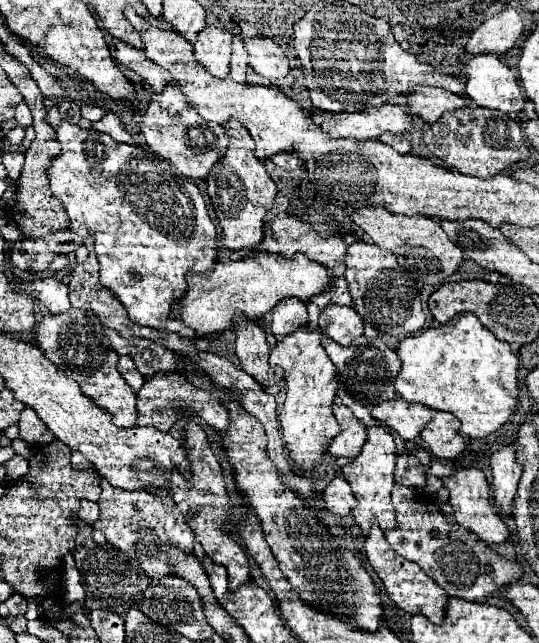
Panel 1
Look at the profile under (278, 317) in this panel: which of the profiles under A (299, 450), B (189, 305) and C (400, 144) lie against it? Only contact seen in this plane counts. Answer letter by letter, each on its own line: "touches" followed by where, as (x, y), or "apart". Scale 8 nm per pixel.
A: touches (292, 332)
B: touches (285, 298)
C: apart

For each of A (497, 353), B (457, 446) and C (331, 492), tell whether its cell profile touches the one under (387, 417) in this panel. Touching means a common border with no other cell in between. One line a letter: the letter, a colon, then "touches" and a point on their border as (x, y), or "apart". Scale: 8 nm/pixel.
A: touches (416, 402)
B: touches (426, 425)
C: apart

